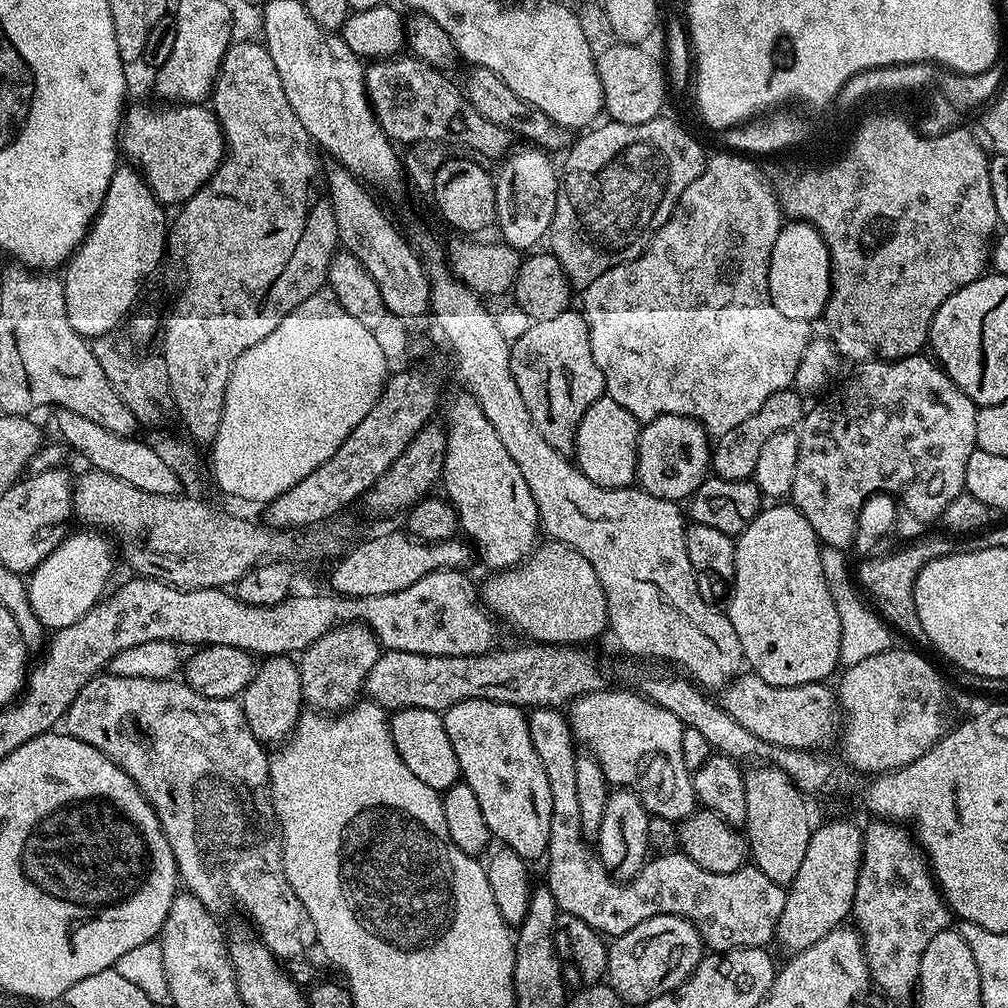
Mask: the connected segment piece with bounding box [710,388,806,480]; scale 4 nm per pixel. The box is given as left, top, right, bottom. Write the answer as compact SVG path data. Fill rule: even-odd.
M783 388L766 398L746 422L742 422L734 430L722 434L711 449L712 462L711 471L724 480L752 480L756 474L758 457L762 454L762 446L766 446L769 438L774 438L774 434L793 431L804 419L806 411L805 397L792 388Z

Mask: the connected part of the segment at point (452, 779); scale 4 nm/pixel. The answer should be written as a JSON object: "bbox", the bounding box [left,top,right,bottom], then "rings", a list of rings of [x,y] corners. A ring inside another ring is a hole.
{"bbox":[388,708,461,794],"rings":[[[398,708],[391,713],[388,725],[394,738],[394,750],[398,750],[398,758],[406,762],[406,770],[412,771],[419,780],[426,782],[430,790],[442,794],[461,779],[458,754],[454,754],[454,746],[450,746],[450,734],[446,734],[441,713],[417,708]]]}

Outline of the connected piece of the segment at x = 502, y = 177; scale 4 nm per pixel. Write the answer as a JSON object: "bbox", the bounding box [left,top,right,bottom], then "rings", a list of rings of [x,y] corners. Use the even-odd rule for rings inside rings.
{"bbox":[496,146,560,250],"rings":[[[527,146],[521,152],[513,151],[503,161],[506,166],[506,174],[498,174],[496,182],[496,224],[505,241],[511,243],[517,250],[532,250],[545,236],[540,233],[540,228],[547,228],[538,222],[534,222],[532,214],[532,196],[548,196],[556,198],[554,188],[560,188],[558,168],[552,165],[553,157],[547,151],[536,146]]]}

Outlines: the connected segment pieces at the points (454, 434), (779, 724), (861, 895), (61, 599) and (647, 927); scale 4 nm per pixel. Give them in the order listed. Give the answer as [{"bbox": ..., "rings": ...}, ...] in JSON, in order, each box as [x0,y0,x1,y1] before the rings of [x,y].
[{"bbox":[442,394,542,570],"rings":[[[471,394],[463,395],[448,404],[448,449],[442,488],[460,516],[459,531],[480,547],[480,560],[488,570],[515,568],[537,547],[536,535],[542,532],[538,506],[534,506],[534,494],[530,494],[518,462],[502,446],[490,418],[482,414],[480,403]]]},{"bbox":[718,674,842,750],"rings":[[[741,674],[730,684],[725,684],[718,696],[721,708],[738,722],[738,726],[746,726],[754,738],[762,738],[762,742],[770,742],[779,748],[807,748],[809,750],[819,749],[819,744],[824,744],[836,732],[836,719],[841,719],[842,709],[838,703],[835,691],[828,689],[827,683],[803,684],[802,686],[770,686],[755,674]]]},{"bbox":[851,819,950,1001],"rings":[[[873,819],[871,823],[863,829],[862,862],[851,919],[864,944],[871,983],[875,987],[877,984],[889,1001],[911,1001],[922,954],[936,935],[949,931],[950,909],[930,875],[921,849],[910,839],[909,829],[907,832],[907,827],[887,820]]]},{"bbox":[27,530,112,630],"rings":[[[96,530],[80,531],[84,532],[73,531],[65,536],[64,541],[33,569],[27,581],[30,606],[48,630],[59,630],[78,622],[100,603],[106,592],[104,587],[112,576],[109,537]]]},{"bbox":[606,914,706,1006],"rings":[[[661,914],[638,922],[634,930],[615,937],[608,944],[606,983],[609,984],[625,1005],[643,1006],[654,998],[673,992],[687,980],[706,955],[706,945],[692,921],[684,916]]]}]

